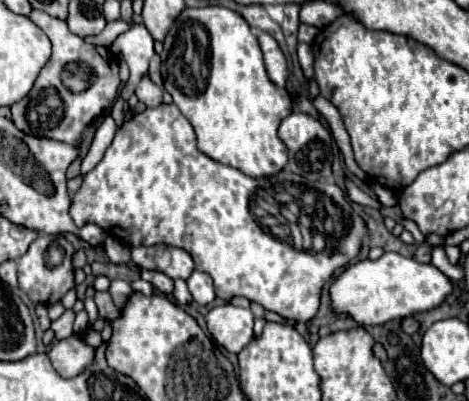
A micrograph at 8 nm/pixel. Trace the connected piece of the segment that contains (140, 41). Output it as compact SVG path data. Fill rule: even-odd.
M132 25L126 33L118 35L112 45L108 45L108 49L112 53L118 53L130 67L130 79L120 93L124 97L124 110L127 111L130 95L148 71L148 63L154 55L154 39L148 29L144 29L144 25Z

